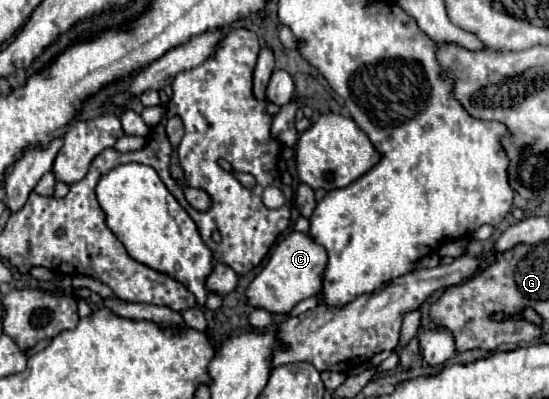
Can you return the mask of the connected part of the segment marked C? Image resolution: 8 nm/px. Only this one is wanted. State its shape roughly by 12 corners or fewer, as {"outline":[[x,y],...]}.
{"outline":[[291,231],[247,285],[245,303],[287,313],[321,289],[327,253]]}

